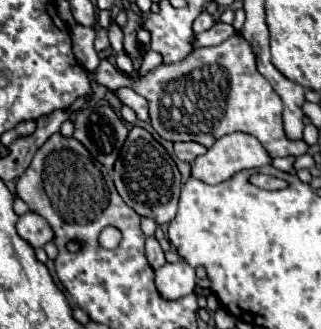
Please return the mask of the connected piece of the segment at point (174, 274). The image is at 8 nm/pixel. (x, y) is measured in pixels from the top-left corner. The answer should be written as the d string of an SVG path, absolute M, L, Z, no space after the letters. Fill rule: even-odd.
M164 263L156 271L156 287L164 299L180 299L196 289L196 271L186 263Z

